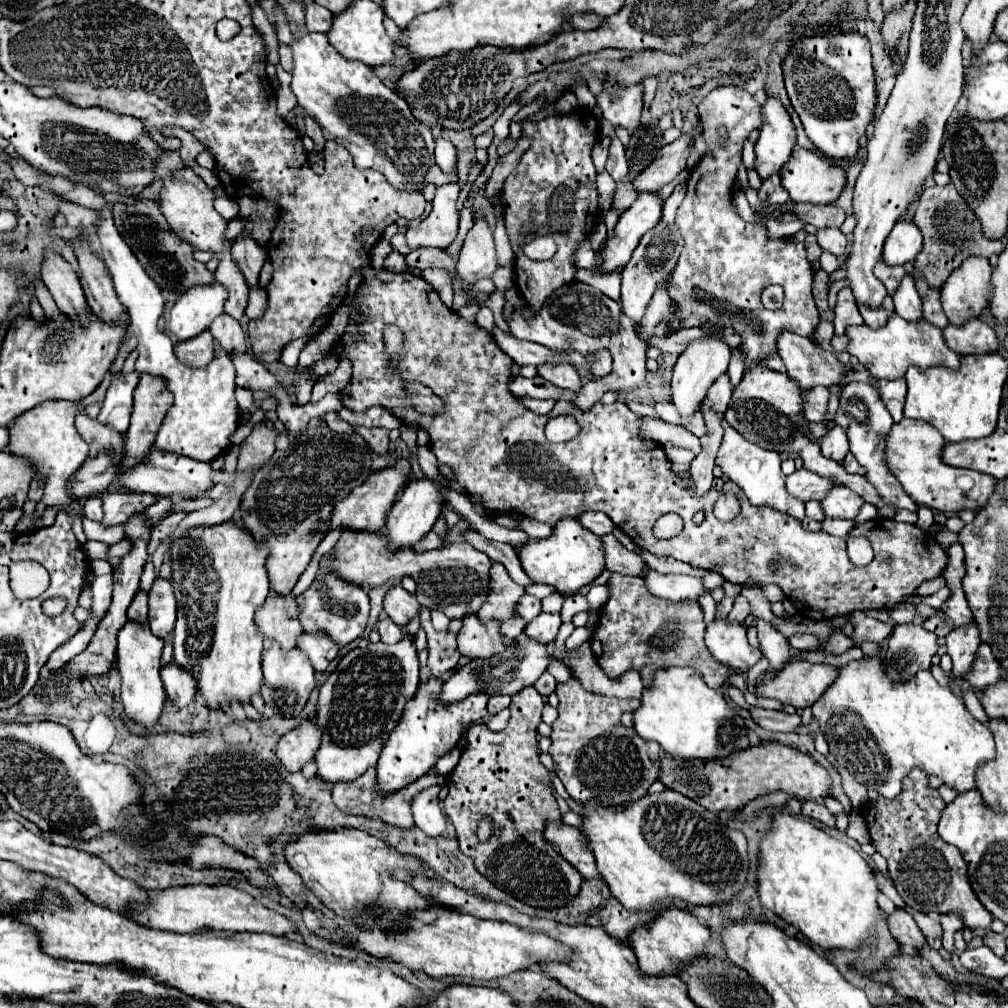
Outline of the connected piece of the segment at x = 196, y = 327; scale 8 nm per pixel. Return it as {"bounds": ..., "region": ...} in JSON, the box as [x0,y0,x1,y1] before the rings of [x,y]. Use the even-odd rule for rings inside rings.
{"bounds":[169,280,227,340],"region":[[[217,280],[209,286],[189,288],[181,294],[169,316],[169,332],[177,340],[193,338],[205,332],[211,322],[223,314],[223,304],[227,300],[227,288]]]}

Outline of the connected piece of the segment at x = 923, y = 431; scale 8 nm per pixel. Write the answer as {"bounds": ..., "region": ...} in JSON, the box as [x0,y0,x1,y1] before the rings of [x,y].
{"bounds":[885,418,995,512],"region":[[[903,418],[899,424],[893,424],[891,432],[885,436],[885,462],[891,474],[901,482],[903,490],[919,504],[939,512],[961,512],[961,510],[979,510],[987,504],[989,496],[995,490],[995,478],[975,472],[959,470],[941,462],[941,448],[945,444],[943,436],[929,426],[925,420]]]}

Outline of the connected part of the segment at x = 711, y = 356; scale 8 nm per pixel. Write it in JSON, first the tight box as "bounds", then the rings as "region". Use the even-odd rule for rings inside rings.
{"bounds":[671,324,731,416],"region":[[[705,324],[703,326],[703,336],[693,340],[681,354],[679,360],[673,368],[673,380],[671,380],[671,390],[673,390],[673,404],[679,408],[683,416],[689,416],[701,406],[701,400],[707,396],[707,390],[711,388],[713,380],[727,370],[731,358],[731,348],[723,340],[721,326],[717,324]]]}

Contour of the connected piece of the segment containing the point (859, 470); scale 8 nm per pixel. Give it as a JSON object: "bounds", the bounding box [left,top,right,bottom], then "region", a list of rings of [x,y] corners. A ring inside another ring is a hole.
{"bounds":[843,454,867,476],"region":[[[847,454],[847,458],[843,460],[843,466],[845,466],[845,470],[849,472],[849,474],[861,474],[861,476],[865,476],[867,472],[865,472],[865,468],[855,460],[855,456],[853,454]]]}

